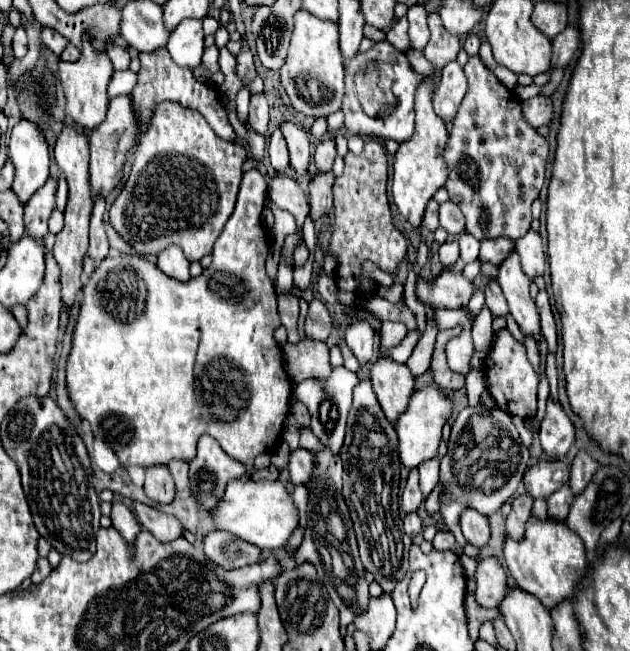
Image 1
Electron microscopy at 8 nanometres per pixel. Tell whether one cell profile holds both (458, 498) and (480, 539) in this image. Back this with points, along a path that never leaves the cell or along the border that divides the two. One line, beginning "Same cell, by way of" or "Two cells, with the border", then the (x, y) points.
Two cells, with the border (468, 543), (461, 530), (460, 517), (462, 513), (466, 509), (475, 509), (478, 513), (488, 518)

